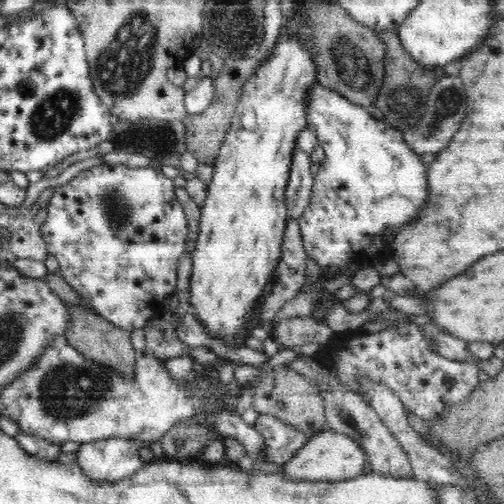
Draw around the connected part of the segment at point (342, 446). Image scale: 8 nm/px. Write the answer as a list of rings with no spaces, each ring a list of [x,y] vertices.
[[[329,429],[314,435],[298,452],[283,466],[282,475],[296,481],[328,481],[336,482],[364,473],[367,464],[366,453],[356,440],[346,434]]]

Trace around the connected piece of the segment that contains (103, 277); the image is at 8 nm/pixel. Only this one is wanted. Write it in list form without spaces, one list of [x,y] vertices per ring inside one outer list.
[[[99,165],[82,170],[78,176],[72,178],[65,186],[55,188],[54,195],[46,204],[48,216],[41,224],[41,235],[46,241],[50,255],[55,256],[59,262],[59,274],[66,280],[82,299],[86,299],[93,310],[108,322],[128,330],[130,332],[148,326],[151,320],[158,318],[167,309],[167,298],[176,290],[176,270],[178,270],[178,260],[185,251],[185,240],[188,234],[186,216],[182,211],[182,205],[176,199],[175,180],[168,178],[160,168],[154,167],[128,167],[124,165]]]

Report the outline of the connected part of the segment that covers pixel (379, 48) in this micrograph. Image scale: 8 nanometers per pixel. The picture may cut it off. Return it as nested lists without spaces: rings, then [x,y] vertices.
[[[314,4],[302,7],[306,24],[292,28],[292,33],[313,50],[317,61],[317,81],[347,98],[353,104],[369,108],[374,104],[385,80],[386,44],[376,30],[356,22],[340,5]]]

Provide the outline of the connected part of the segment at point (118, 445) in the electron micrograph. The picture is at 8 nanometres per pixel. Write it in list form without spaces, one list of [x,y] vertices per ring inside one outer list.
[[[118,437],[82,443],[76,450],[77,461],[72,465],[78,465],[90,479],[100,484],[101,482],[120,482],[145,465],[144,460],[138,454],[138,449],[139,447],[132,440]]]

